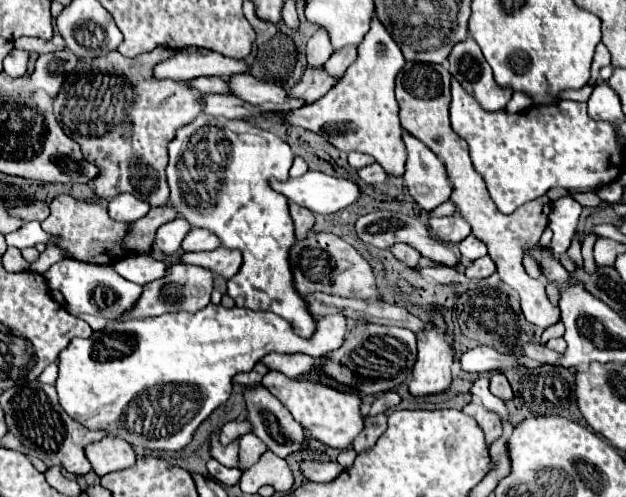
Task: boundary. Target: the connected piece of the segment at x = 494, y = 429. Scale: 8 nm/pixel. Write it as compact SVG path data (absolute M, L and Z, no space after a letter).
M472 401L472 403L468 403L462 411L464 411L466 415L472 415L472 417L478 421L478 425L482 427L482 431L484 431L484 435L486 435L488 445L490 445L496 437L502 435L502 419L500 419L496 413L492 413L492 411L488 411L486 407L482 407L480 403Z

